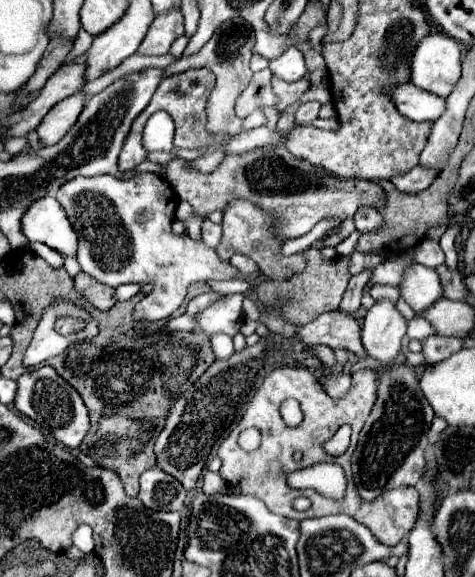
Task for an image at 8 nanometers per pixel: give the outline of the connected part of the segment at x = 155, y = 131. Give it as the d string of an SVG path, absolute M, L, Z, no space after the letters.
M158 111L154 113L146 123L143 131L143 146L150 153L155 151L166 151L177 153L177 156L186 160L194 160L198 156L202 156L206 152L204 150L198 150L198 152L192 152L192 150L176 149L173 145L174 139L174 123L170 115L165 111Z

